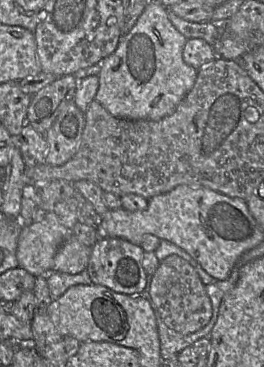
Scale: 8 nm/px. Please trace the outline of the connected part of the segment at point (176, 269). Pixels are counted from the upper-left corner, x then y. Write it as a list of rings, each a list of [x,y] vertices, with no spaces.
[[[169,255],[151,276],[149,293],[166,326],[182,335],[192,334],[208,324],[212,316],[211,300],[196,270],[183,258]]]

